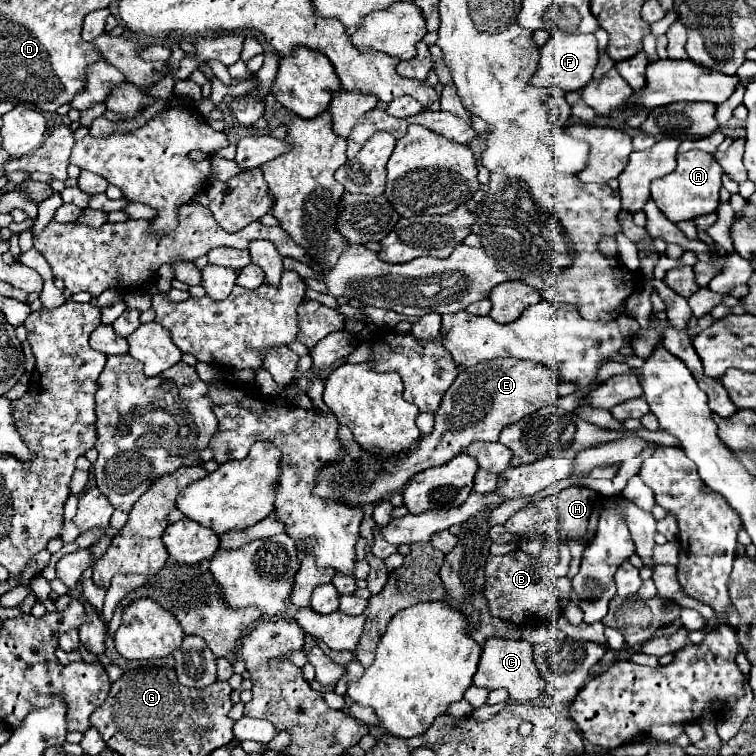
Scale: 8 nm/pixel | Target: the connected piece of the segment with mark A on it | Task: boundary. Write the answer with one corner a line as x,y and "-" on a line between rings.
689,150
677,154
677,168
671,174
657,178
651,184
651,198
671,222
693,220
717,210
721,176
723,176
723,168
717,164
713,154
707,154
703,150

